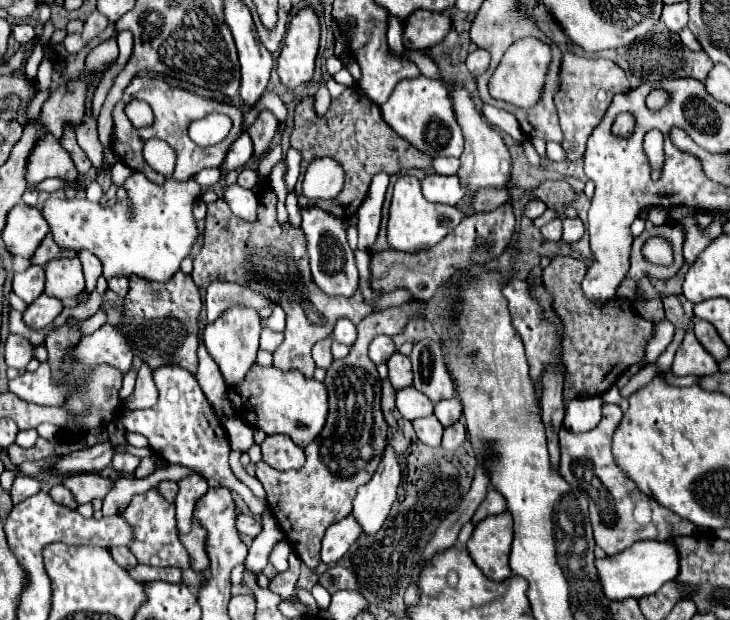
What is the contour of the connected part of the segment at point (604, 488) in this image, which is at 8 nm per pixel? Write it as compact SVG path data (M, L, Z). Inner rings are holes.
M604 405L602 421L586 433L572 433L564 425L560 427L560 475L576 489L584 493L584 497L590 503L590 523L594 529L596 545L602 547L608 555L620 553L628 549L632 543L642 539L670 539L670 537L682 537L682 535L696 535L698 527L666 507L660 507L656 501L650 501L652 519L648 523L640 523L634 517L634 509L638 501L648 499L634 483L628 481L628 477L618 469L614 463L610 443L612 435L616 431L616 425L622 419L622 409L618 405Z

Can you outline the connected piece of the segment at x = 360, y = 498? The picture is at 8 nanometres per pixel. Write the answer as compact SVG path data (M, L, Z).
M388 445L372 481L368 481L364 487L360 487L360 491L354 499L352 515L366 535L376 535L376 531L380 531L380 527L382 527L384 519L388 517L390 507L396 499L396 489L398 489L400 477L402 477L400 465L396 461L394 449Z

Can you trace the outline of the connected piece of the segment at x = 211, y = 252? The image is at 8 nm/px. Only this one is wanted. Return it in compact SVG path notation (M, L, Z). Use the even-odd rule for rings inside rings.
M270 187L262 191L258 221L254 223L236 217L228 209L226 199L218 199L208 205L204 245L194 257L192 279L200 289L206 289L212 281L238 283L238 277L240 281L246 281L250 289L270 297L286 311L284 341L274 351L274 367L280 367L282 371L300 369L306 377L312 377L316 365L310 351L316 341L330 337L336 319L348 317L354 325L358 325L368 313L372 313L372 307L364 303L360 291L356 291L354 297L332 297L316 287L310 273L304 233L294 229L290 223L278 223L276 195ZM238 265L242 265L242 269L238 269Z

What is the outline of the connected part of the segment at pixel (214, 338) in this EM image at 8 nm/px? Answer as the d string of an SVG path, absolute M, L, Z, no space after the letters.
M230 307L220 315L214 323L208 323L202 339L212 355L212 359L218 363L224 381L228 387L240 383L244 375L250 371L250 367L256 363L256 353L258 353L258 339L260 339L260 315L256 309L250 307Z

